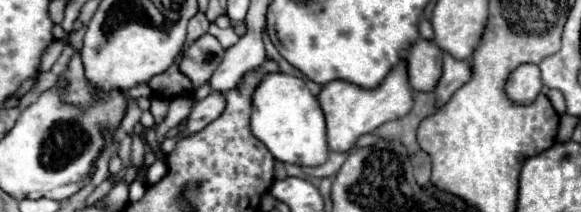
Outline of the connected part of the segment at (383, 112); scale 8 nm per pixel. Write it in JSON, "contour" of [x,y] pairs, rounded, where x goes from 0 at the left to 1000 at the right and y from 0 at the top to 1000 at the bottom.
{"contour":[[[695,283],[644,425],[627,425],[589,377],[575,377],[561,396],[544,462],[561,557],[561,651],[565,651],[565,698],[571,717],[599,717],[602,698],[613,689],[613,660],[620,642],[644,623],[668,566],[699,547],[709,509],[709,415],[702,406]]]}

